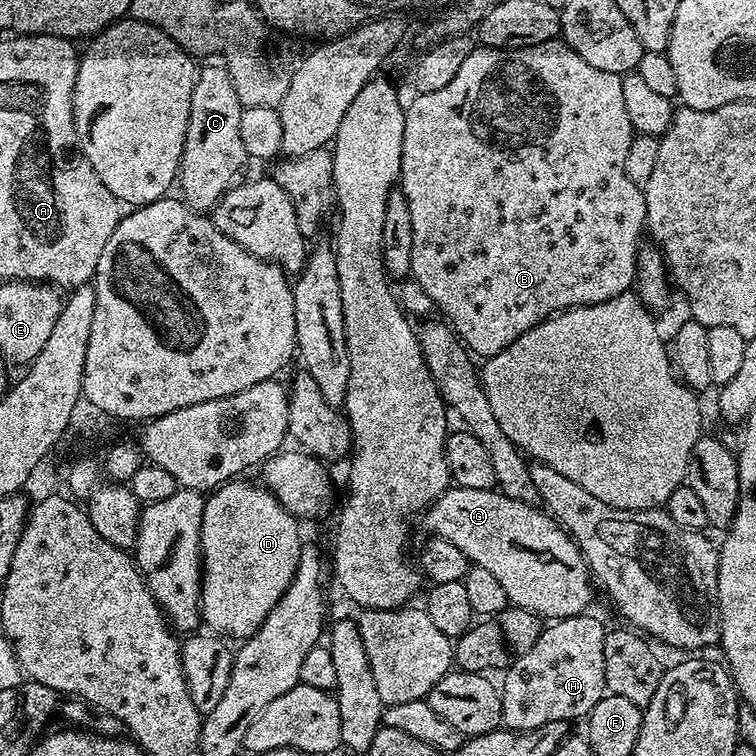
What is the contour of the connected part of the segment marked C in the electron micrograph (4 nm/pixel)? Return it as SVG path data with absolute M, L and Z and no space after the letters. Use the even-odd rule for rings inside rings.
M223 63L208 64L199 69L194 82L194 90L190 94L190 118L186 126L186 142L180 155L180 171L178 188L181 188L182 199L189 208L201 214L207 213L229 188L233 187L236 175L249 163L246 146L242 146L242 138L238 131L238 122L242 122L242 109L238 102L238 94L234 82L230 78Z

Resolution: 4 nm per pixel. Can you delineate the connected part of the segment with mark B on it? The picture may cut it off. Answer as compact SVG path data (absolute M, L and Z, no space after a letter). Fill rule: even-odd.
M555 39L555 40L551 40L551 41L550 41L550 42L546 42L546 43L545 43L545 44L539 44L539 45L538 45L538 46L534 46L534 47L533 47L533 48L485 48L485 47L483 47L483 46L476 46L476 47L473 47L473 49L472 49L472 52L471 52L471 54L469 54L469 55L468 55L468 57L467 57L467 58L466 58L466 62L462 62L462 66L461 66L461 68L459 68L459 69L458 69L458 74L454 74L454 78L453 78L453 80L452 80L452 81L451 81L451 82L450 82L450 83L448 83L448 84L447 84L447 85L446 85L446 86L442 86L442 90L430 90L430 91L429 91L429 92L421 92L421 93L419 93L419 94L416 94L416 95L413 95L413 97L414 97L414 98L413 98L413 100L412 100L412 105L411 105L411 104L410 104L410 103L409 103L409 104L408 104L408 105L407 105L407 108L406 108L406 111L405 111L405 114L404 114L404 137L403 137L403 138L402 138L402 158L401 158L401 159L400 159L400 179L399 179L399 181L398 181L398 188L399 188L399 191L401 191L401 192L403 192L403 193L404 193L404 197L405 197L405 198L406 198L406 206L408 206L408 207L409 207L409 208L410 208L410 222L411 222L411 224L412 224L412 225L414 225L414 250L413 250L413 251L412 251L412 271L411 271L411 273L410 273L410 276L411 276L411 279L413 279L413 280L416 280L416 281L417 281L417 282L418 282L418 286L422 286L422 290L426 290L426 294L430 294L430 298L431 298L431 299L432 299L432 302L433 302L433 305L434 305L434 308L435 308L435 311L436 311L436 312L437 312L437 313L439 313L439 315L440 315L440 316L441 316L441 317L443 317L443 319L444 319L444 320L445 320L445 321L447 321L447 323L449 323L449 324L451 324L451 326L452 326L452 330L453 330L453 332L455 332L455 333L456 333L456 335L457 335L457 336L459 336L459 337L460 337L460 340L461 340L461 341L462 341L462 342L463 342L463 344L464 344L464 347L465 347L465 348L467 348L467 349L468 349L468 351L469 351L469 353L472 353L472 354L475 354L475 355L476 355L476 356L477 356L477 357L480 357L480 358L487 358L487 357L489 357L489 356L493 356L493 355L494 355L494 354L498 354L498 353L499 353L499 352L501 352L501 351L502 351L502 350L506 350L506 346L510 346L510 342L514 342L514 338L518 338L518 337L519 337L519 336L521 336L521 335L522 335L522 334L526 334L526 330L530 330L530 329L531 329L531 328L533 328L533 327L534 327L534 326L538 326L538 325L539 325L539 324L541 324L541 323L542 323L542 321L544 321L544 320L549 320L549 318L551 318L551 316L555 316L555 315L556 315L556 313L558 313L558 312L564 312L564 311L566 311L566 309L567 309L567 308L577 308L577 307L578 307L578 306L590 306L590 305L591 305L591 304L597 304L597 303L598 303L598 302L606 302L606 301L607 301L607 300L609 300L609 299L610 299L610 298L614 298L614 297L615 297L615 296L617 296L617 295L618 295L618 294L622 294L622 293L623 293L623 292L626 292L626 291L629 291L629 289L631 289L631 288L632 288L632 287L633 287L633 285L635 285L635 283L636 283L636 256L637 256L637 255L638 255L638 253L640 253L640 246L641 246L641 243L642 243L642 237L640 237L640 231L641 231L641 232L642 232L642 233L643 233L643 232L644 232L644 231L645 231L645 228L646 228L646 221L647 221L647 218L648 218L648 215L647 215L647 214L646 214L646 202L645 202L645 201L644 201L644 194L643 194L643 191L642 191L642 188L641 188L641 185L638 185L638 184L635 184L635 183L634 183L634 182L630 182L630 178L629 178L629 177L628 177L628 175L627 175L627 174L626 174L626 154L627 154L627 152L628 152L628 151L629 151L629 150L630 150L630 142L631 142L631 141L632 141L632 138L633 138L633 135L634 135L634 129L633 129L633 126L632 126L632 123L631 123L631 122L630 122L630 117L629 117L629 116L628 116L628 115L626 115L626 105L625 105L625 104L624 104L624 101L623 101L623 99L622 99L622 76L621 76L621 74L610 74L610 73L609 73L609 72L607 72L607 71L606 71L606 70L598 70L598 66L590 66L590 62L586 62L586 58L578 58L578 54L577 54L577 53L576 53L576 51L574 51L574 49L572 49L572 48L571 48L571 46L570 46L570 45L568 45L568 44L566 44L566 43L563 43L563 42L561 42L561 41L560 41L560 40L559 40L559 39Z

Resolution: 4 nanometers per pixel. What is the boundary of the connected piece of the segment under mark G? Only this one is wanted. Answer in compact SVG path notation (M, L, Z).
M449 486L431 506L424 509L422 519L424 519L425 533L446 538L446 542L454 542L454 546L458 546L458 550L462 550L462 554L466 554L466 558L475 565L475 567L481 568L482 570L490 570L490 574L494 574L494 578L498 578L498 582L502 582L502 590L506 590L509 601L511 601L515 607L530 610L536 613L537 616L547 618L549 621L561 620L567 616L578 616L589 611L588 603L592 600L592 584L594 588L594 580L589 573L588 564L584 560L584 555L581 554L580 548L575 540L548 515L547 511L541 510L537 505L518 502L514 498L502 494L499 490L466 489Z

